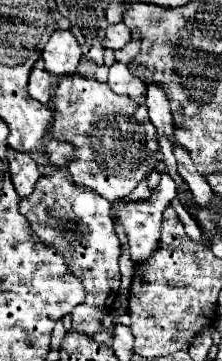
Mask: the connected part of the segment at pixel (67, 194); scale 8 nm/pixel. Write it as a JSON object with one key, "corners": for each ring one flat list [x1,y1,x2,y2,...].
{"corners":[[51,168,49,176,39,178,37,188,31,196,21,200,21,214,29,220,33,232,57,248,65,260,69,260,69,268,73,274,83,280,87,298,71,312,73,330,93,336,99,332,99,322,105,314,111,312,111,304,117,298,119,290,119,238,113,230,113,218,109,214,109,202,99,198,93,190,81,188,69,180,61,168]]}

